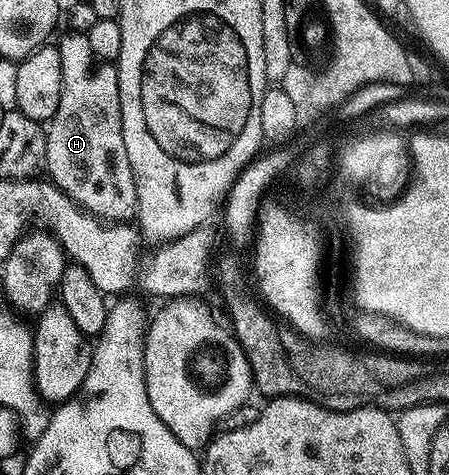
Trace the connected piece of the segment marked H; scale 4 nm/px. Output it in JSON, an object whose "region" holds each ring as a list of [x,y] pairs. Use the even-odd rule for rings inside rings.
{"region":[[[70,30],[69,35],[65,35],[56,44],[59,49],[59,61],[63,61],[63,93],[59,97],[59,109],[55,109],[55,117],[50,119],[45,132],[47,141],[47,153],[45,154],[45,167],[49,171],[48,178],[67,197],[71,197],[73,202],[83,211],[88,211],[90,215],[96,215],[102,221],[129,221],[134,218],[137,210],[137,181],[133,178],[133,170],[127,161],[127,149],[123,145],[123,125],[121,124],[121,106],[119,105],[119,81],[117,80],[117,68],[113,65],[95,65],[93,54],[91,53],[91,41],[88,34],[80,31]]]}

